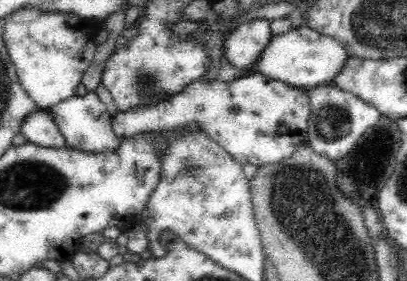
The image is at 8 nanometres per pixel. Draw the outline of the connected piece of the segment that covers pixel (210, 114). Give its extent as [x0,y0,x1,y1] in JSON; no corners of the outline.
[112,71,311,168]

